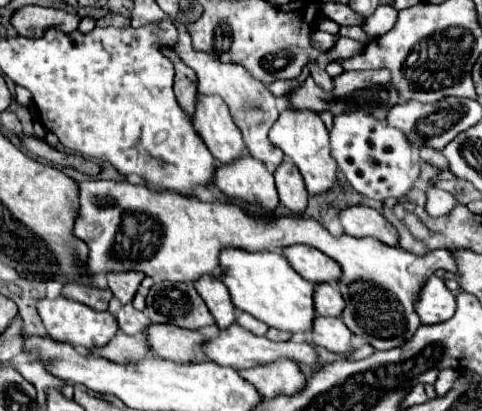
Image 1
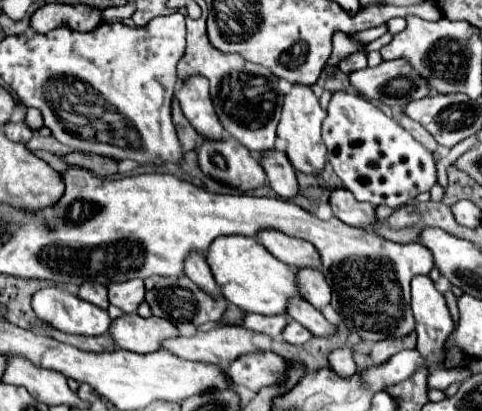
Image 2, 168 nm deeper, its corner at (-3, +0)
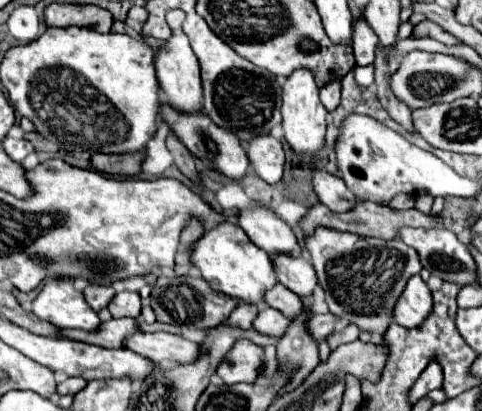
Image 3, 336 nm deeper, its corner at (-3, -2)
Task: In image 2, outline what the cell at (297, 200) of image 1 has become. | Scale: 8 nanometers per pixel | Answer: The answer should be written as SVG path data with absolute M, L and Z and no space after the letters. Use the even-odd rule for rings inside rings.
M276 149L264 151L260 157L260 165L268 177L268 185L280 197L290 199L298 193L296 173L294 173L294 167L292 167L292 163L284 151L276 151Z

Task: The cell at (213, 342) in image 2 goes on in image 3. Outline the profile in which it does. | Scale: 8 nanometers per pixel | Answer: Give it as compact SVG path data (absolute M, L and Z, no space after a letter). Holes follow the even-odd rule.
M134 333L124 341L124 347L154 359L154 363L162 367L192 363L202 353L200 343L170 333Z

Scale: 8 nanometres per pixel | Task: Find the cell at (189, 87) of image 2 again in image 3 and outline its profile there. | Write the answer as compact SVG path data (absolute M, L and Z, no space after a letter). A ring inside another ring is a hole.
M173 9L167 12L166 20L172 29L170 41L158 41L158 39L146 39L148 45L156 47L156 77L162 89L162 99L172 105L174 109L180 109L180 113L198 115L202 113L202 79L200 79L200 63L188 43L188 37L182 33L182 23L186 14L180 9Z

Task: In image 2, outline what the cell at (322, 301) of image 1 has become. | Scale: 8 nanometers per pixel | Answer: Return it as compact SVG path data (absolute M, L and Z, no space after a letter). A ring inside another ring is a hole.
M296 269L296 283L300 295L314 305L316 309L322 309L330 303L330 287L326 285L326 279L318 269Z

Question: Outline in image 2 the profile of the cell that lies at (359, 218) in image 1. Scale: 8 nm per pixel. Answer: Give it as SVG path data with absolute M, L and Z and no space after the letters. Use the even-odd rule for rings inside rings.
M332 189L330 191L330 207L334 211L334 215L344 221L346 225L354 225L354 227L362 227L362 229L372 229L376 215L374 215L374 207L370 203L360 203L354 199L354 195L344 189Z

